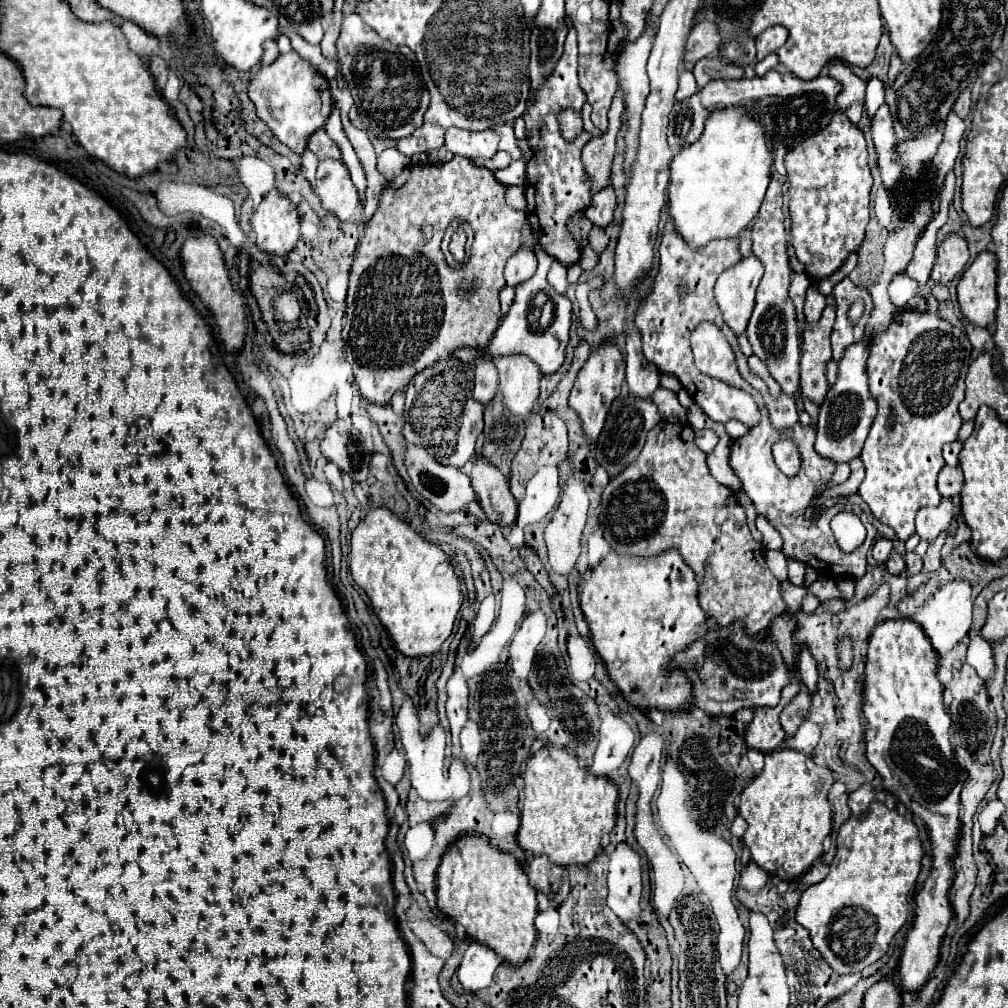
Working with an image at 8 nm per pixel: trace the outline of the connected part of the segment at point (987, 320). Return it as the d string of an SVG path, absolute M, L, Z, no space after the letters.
M980 252L958 282L960 312L976 326L988 328L996 314L996 256Z

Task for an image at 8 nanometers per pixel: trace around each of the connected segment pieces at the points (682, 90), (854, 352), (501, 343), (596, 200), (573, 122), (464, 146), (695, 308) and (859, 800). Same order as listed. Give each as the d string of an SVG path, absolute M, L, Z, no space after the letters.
M684 70L684 72L680 74L680 86L678 86L678 92L676 92L676 100L686 100L686 98L692 96L696 90L698 90L698 86L696 86L694 74Z
M860 340L846 348L842 360L838 360L838 378L836 384L828 390L824 404L820 406L820 420L816 424L816 452L828 460L850 462L860 456L862 444L868 436L870 424L878 412L876 400L868 394L868 376L866 376L866 360L868 360L868 342Z
M538 244L534 248L534 254L538 256L538 270L536 274L526 280L524 284L516 286L516 298L508 310L508 314L502 318L498 330L494 332L494 338L486 348L460 348L456 352L456 358L474 364L476 360L482 358L498 358L498 356L514 356L514 354L524 354L528 356L538 368L540 374L552 374L556 372L566 358L566 346L568 346L568 330L572 324L572 304L566 296L554 292L546 280L546 274L550 270L550 264L554 262L552 256L548 256Z
M612 186L602 188L598 194L592 196L590 206L586 208L586 216L594 222L594 226L608 228L614 220L614 208L616 208L616 194Z
M566 110L562 112L560 116L560 128L562 128L562 134L566 138L574 138L578 134L578 116L572 112L572 110Z
M450 128L446 132L446 148L452 154L464 156L464 158L492 158L498 150L498 134L494 130L462 130L462 128Z
M668 220L664 226L664 238L662 238L662 246L660 246L660 272L656 276L656 282L646 298L646 302L638 308L636 314L636 328L642 336L642 352L646 356L648 362L654 362L658 366L658 370L662 374L672 374L676 376L682 386L688 390L688 394L694 398L694 402L716 422L728 422L728 420L740 420L746 426L754 426L756 418L758 418L758 408L756 402L752 400L750 394L740 392L720 380L714 380L706 374L702 374L692 360L692 348L690 348L690 334L694 332L694 328L702 322L702 320L712 320L712 324L716 324L726 340L730 342L734 354L736 354L736 364L740 370L740 376L750 382L764 398L766 402L766 410L770 416L770 424L774 424L774 428L784 430L790 428L794 424L798 424L798 410L796 410L796 402L792 396L788 394L780 394L780 398L772 398L768 394L766 384L762 382L762 378L754 376L748 370L746 364L746 356L740 352L738 342L734 332L730 332L730 328L724 324L722 314L718 310L718 304L714 300L714 284L718 280L718 276L726 270L732 268L734 264L738 264L740 260L740 252L738 252L738 240L716 240L710 242L706 248L702 250L692 250L686 248L686 244L676 236L672 222Z
M864 784L864 786L860 786L858 790L854 790L854 792L850 794L848 806L850 806L850 810L852 810L854 816L860 816L860 814L864 814L864 812L868 810L868 806L870 806L872 800L874 800L872 786L870 786L870 784Z

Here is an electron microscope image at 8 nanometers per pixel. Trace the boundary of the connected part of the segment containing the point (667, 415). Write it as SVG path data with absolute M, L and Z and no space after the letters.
M658 386L656 392L652 394L654 404L658 406L660 414L664 420L670 420L670 422L686 422L686 408L682 408L682 404L678 404L678 398L674 392L670 392L668 388L662 388Z

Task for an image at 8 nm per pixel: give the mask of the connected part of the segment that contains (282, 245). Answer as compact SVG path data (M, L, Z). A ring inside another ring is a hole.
M272 190L254 210L252 230L260 250L288 256L300 240L300 214L286 196Z

